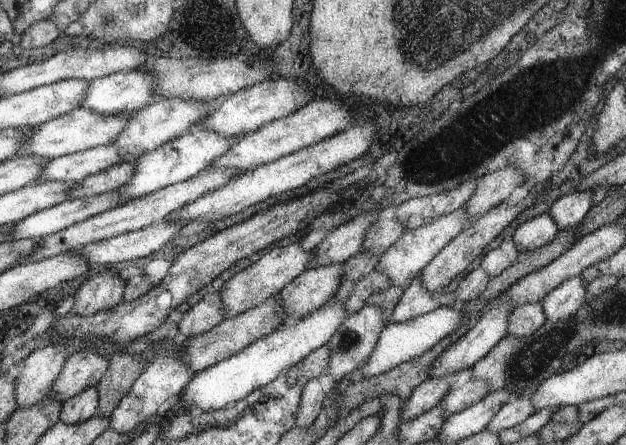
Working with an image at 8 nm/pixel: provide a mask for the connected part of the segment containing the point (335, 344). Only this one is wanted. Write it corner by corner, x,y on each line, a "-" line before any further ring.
372,305
364,306
356,314
348,314
347,318
336,329
334,336
326,343
331,348
330,368
327,374
332,376
334,385
344,381
352,371
356,371
364,364
364,361
374,350
378,337
385,326
381,310

